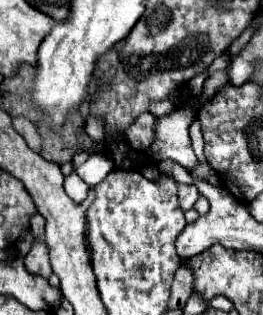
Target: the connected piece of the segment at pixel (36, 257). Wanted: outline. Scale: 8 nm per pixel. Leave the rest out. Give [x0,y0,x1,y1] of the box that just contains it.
[24,242,52,278]

